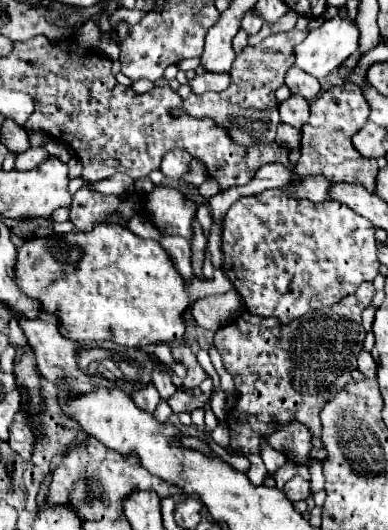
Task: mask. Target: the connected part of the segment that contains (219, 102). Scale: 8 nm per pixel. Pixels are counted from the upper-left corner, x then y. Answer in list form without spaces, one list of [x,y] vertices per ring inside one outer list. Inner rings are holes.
[[[313,17],[306,31],[291,29],[287,33],[271,35],[255,47],[245,47],[233,61],[231,85],[221,93],[191,93],[183,101],[183,111],[193,117],[211,117],[217,125],[229,129],[229,135],[239,145],[269,145],[275,141],[275,129],[279,125],[275,91],[283,85],[283,77],[295,61],[295,45],[301,43],[311,29],[320,27],[324,18]]]

